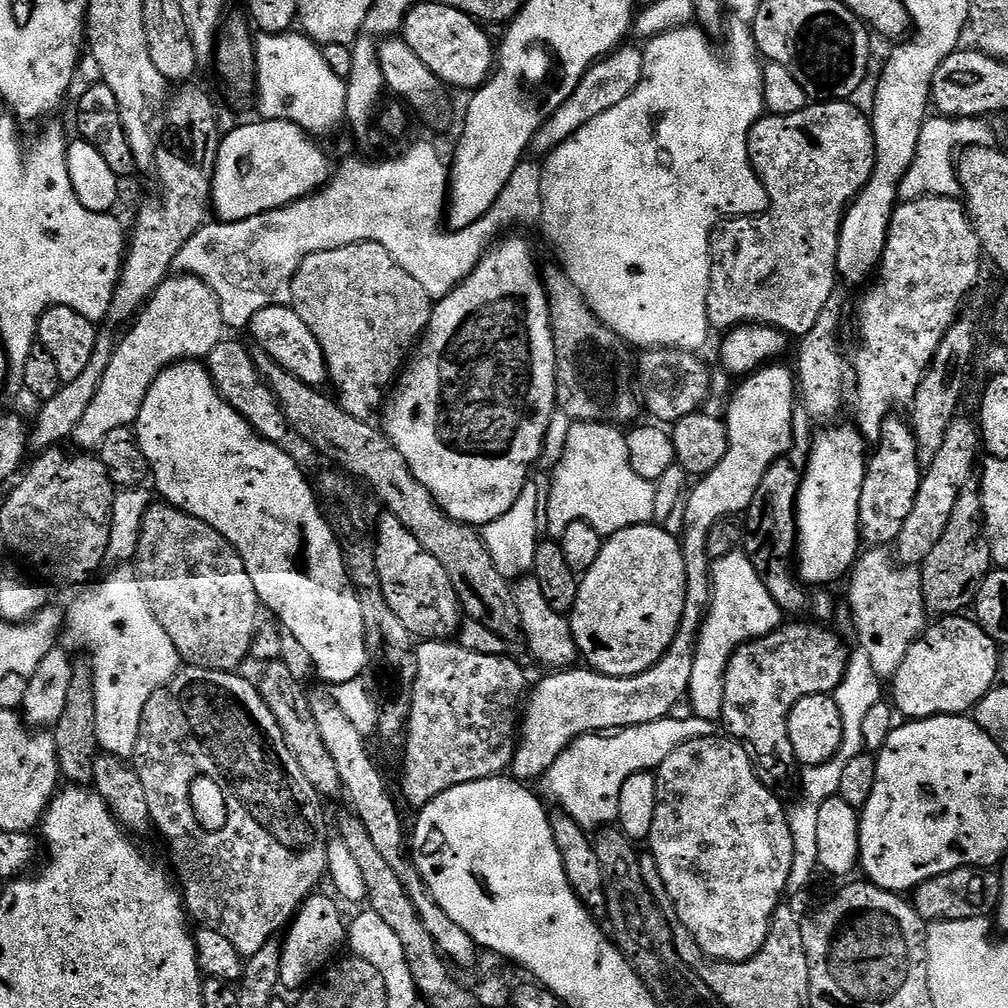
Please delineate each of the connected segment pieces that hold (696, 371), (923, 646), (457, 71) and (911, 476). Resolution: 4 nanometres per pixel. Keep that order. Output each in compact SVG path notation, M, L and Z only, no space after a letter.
M657 346L640 356L640 364L635 365L638 391L643 407L653 421L664 426L671 426L677 420L686 418L692 412L699 412L705 407L704 399L708 396L708 387L712 380L708 377L708 368L700 361L695 352L684 352L680 348Z
M957 614L937 619L936 624L929 623L924 633L906 650L906 658L898 670L890 677L892 697L890 703L897 713L908 720L925 720L931 716L962 716L971 713L987 692L994 687L1000 670L1000 652L995 640L982 630L975 619Z
M421 2L404 16L402 39L445 85L453 89L475 90L494 71L494 40L492 44L491 38L483 30L485 31L473 17L467 16L462 10L442 6L438 2Z
M900 414L886 417L882 422L879 440L875 441L874 451L868 461L868 469L862 482L862 498L858 506L858 522L860 523L860 539L868 546L892 546L895 545L898 534L902 534L902 526L910 515L914 506L914 498L918 498L922 465L918 458L918 446L912 433L912 425Z

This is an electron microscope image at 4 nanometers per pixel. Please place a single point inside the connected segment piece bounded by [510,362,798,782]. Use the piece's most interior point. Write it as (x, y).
(566, 704)

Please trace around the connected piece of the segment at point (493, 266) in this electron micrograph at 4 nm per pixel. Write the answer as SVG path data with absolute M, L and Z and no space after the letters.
M512 236L509 240L503 240L493 243L472 268L471 274L453 292L435 301L428 329L420 337L414 355L407 361L406 367L401 371L382 405L382 431L390 438L398 454L406 458L414 478L418 478L418 482L422 482L426 490L430 490L430 494L447 516L473 526L483 526L494 522L494 518L502 518L502 514L506 514L506 510L510 510L510 506L518 502L518 494L522 494L524 487L530 483L528 471L544 448L544 439L547 438L548 427L552 424L552 412L557 411L556 355L550 326L548 295L544 293L542 272L538 264L536 268L536 256L532 253L531 246L522 237Z

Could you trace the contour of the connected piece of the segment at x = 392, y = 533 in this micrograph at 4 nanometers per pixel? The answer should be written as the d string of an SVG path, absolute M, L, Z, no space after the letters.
M384 514L380 525L374 528L378 576L386 602L397 614L399 621L414 638L425 640L451 641L462 625L462 609L454 586L434 554L422 550L422 542L390 514Z

